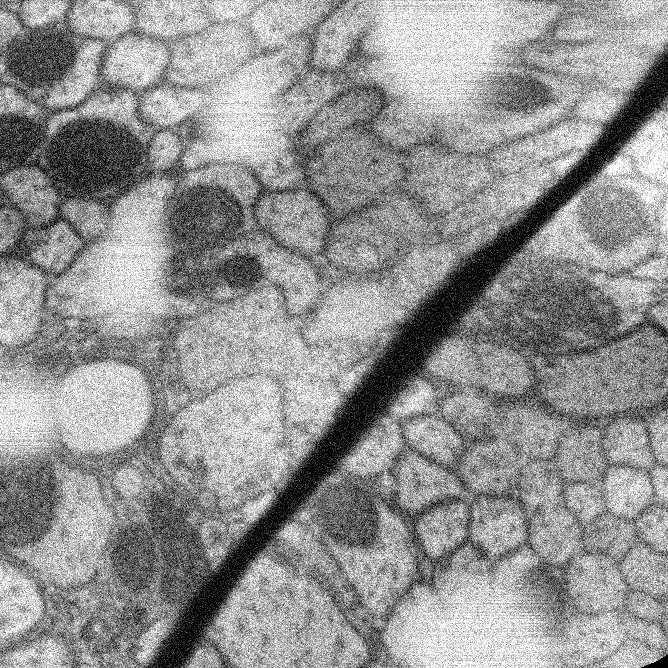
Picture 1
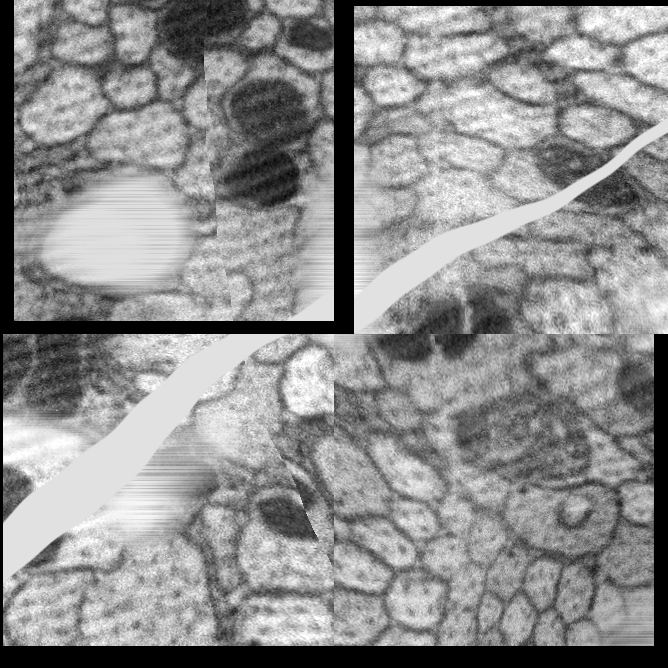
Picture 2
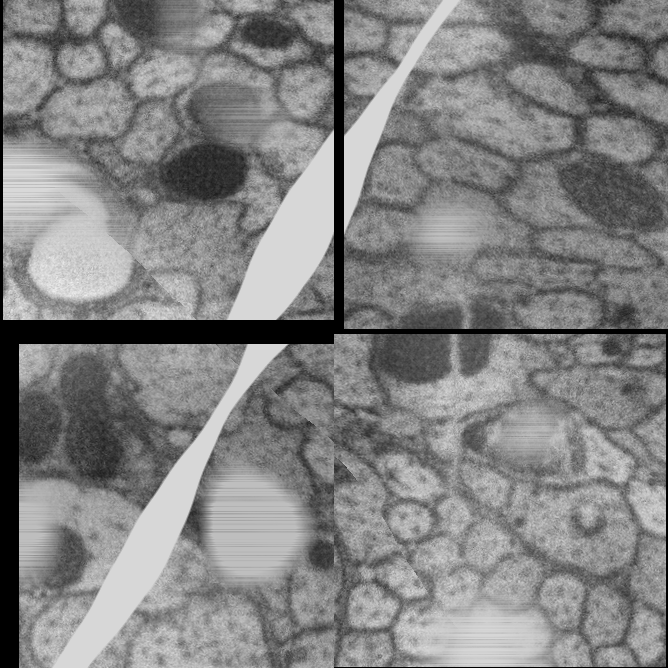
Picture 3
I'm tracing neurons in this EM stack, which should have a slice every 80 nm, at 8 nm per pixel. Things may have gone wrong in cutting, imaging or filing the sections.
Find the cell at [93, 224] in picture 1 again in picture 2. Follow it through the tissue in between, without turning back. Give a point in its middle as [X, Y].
[174, 78]

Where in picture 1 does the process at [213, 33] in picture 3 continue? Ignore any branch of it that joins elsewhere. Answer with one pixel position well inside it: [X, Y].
[165, 148]

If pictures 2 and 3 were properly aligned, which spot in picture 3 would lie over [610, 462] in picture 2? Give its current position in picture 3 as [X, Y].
[610, 458]

